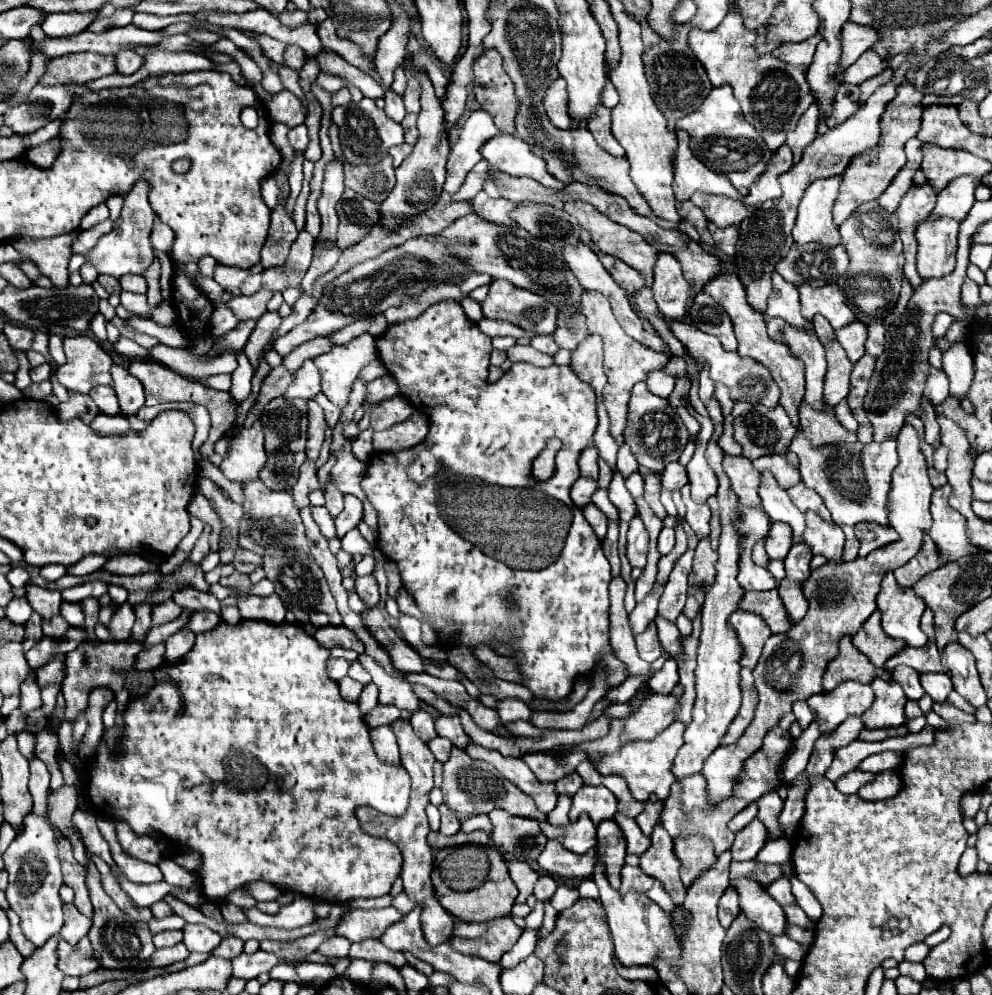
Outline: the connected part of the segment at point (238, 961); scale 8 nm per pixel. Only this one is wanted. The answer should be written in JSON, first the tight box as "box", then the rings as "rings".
{"box":[232,952,300,978],"rings":[[[254,952],[254,954],[240,954],[238,958],[232,958],[232,976],[236,978],[258,978],[258,974],[262,972],[270,972],[272,966],[276,964],[288,964],[288,966],[298,966],[300,962],[286,962],[284,958],[278,958],[276,954],[268,954],[268,952]]]}

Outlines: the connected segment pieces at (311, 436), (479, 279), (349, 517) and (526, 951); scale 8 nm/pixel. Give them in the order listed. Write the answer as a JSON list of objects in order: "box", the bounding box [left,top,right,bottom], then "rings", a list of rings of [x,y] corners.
[{"box":[306,400,326,460],"rings":[[[308,400],[308,418],[310,418],[310,426],[308,426],[306,456],[308,456],[310,460],[316,460],[316,458],[318,458],[318,452],[320,452],[320,448],[322,448],[324,430],[326,430],[324,412],[322,412],[322,408],[316,404],[316,400]]]},{"box":[456,272,492,294],"rings":[[[472,272],[472,276],[468,276],[468,278],[464,278],[464,280],[456,280],[456,284],[460,286],[460,290],[464,292],[464,294],[468,294],[470,290],[474,290],[474,288],[478,288],[478,286],[482,286],[482,284],[490,284],[492,282],[492,276],[488,276],[488,274],[478,274],[478,272]]]},{"box":[334,494,362,538],"rings":[[[346,494],[346,496],[344,496],[344,510],[334,518],[338,538],[342,538],[348,530],[356,528],[356,524],[358,524],[360,520],[362,520],[362,502],[360,502],[356,496]]]},{"box":[500,930,538,968],"rings":[[[526,930],[526,932],[518,938],[518,942],[512,946],[512,950],[508,950],[508,952],[500,958],[500,966],[502,966],[502,968],[506,968],[506,966],[516,966],[516,962],[524,960],[526,956],[530,956],[530,954],[534,952],[536,942],[538,942],[536,930]]]}]

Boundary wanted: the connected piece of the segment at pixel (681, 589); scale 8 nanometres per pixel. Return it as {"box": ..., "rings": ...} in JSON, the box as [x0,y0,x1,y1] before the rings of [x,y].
{"box":[658,550,694,622],"rings":[[[686,550],[686,554],[682,554],[674,568],[672,568],[672,574],[664,586],[664,594],[660,598],[660,604],[658,604],[658,614],[668,618],[670,622],[674,622],[682,608],[684,608],[684,602],[686,602],[686,588],[688,588],[688,574],[690,574],[690,566],[692,566],[692,556],[694,552],[692,550]]]}

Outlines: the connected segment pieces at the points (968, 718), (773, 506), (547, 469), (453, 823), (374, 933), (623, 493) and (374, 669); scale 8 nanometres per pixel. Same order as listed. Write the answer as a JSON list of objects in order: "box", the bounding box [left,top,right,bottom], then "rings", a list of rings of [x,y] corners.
[{"box":[932,702,976,724],"rings":[[[934,702],[932,710],[934,710],[938,716],[942,716],[944,720],[948,720],[948,722],[958,722],[958,724],[962,724],[962,722],[974,722],[974,720],[976,720],[972,714],[966,714],[966,712],[958,710],[958,708],[952,706],[950,702]]]},{"box":[760,472,806,544],"rings":[[[770,472],[762,474],[762,484],[760,484],[760,500],[762,508],[770,516],[770,520],[782,520],[792,528],[792,542],[798,544],[802,542],[802,534],[806,530],[806,518],[804,514],[794,506],[790,500],[788,492],[778,486],[774,476]]]},{"box":[532,440,560,480],"rings":[[[550,440],[548,442],[548,446],[542,450],[542,454],[534,460],[534,464],[532,464],[532,476],[536,478],[536,480],[546,480],[546,478],[550,478],[552,476],[552,472],[554,472],[554,456],[556,456],[556,452],[560,450],[560,440]]]},{"box":[438,802,460,834],"rings":[[[442,802],[440,806],[438,806],[438,810],[440,810],[440,832],[442,834],[456,834],[458,832],[458,828],[460,828],[460,820],[456,818],[456,814]]]},{"box":[336,908,404,942],"rings":[[[380,908],[380,910],[350,910],[344,920],[340,922],[336,934],[348,938],[350,942],[362,942],[366,938],[380,938],[388,926],[398,922],[404,914],[394,908]]]},{"box":[608,470,636,520],"rings":[[[618,470],[612,472],[612,480],[610,480],[610,486],[608,486],[608,496],[610,496],[612,504],[618,508],[618,512],[626,514],[626,520],[630,520],[636,512],[636,504],[632,502],[632,496],[624,486],[624,478],[616,472]]]},{"box":[360,652,422,714],"rings":[[[366,652],[360,654],[360,660],[362,660],[364,668],[372,674],[372,682],[378,686],[380,704],[394,704],[400,710],[406,710],[410,714],[422,710],[418,696],[414,694],[412,686],[404,678],[388,674],[384,670],[384,666],[380,662],[376,662],[372,656],[368,656]]]}]

